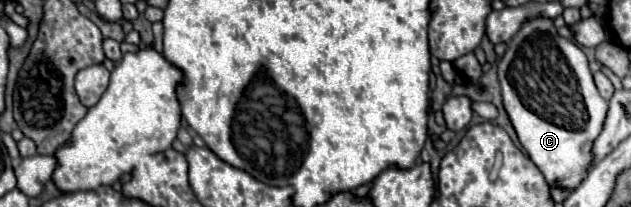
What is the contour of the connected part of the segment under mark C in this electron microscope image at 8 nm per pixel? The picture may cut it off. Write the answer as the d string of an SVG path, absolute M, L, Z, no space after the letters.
M534 16L528 18L516 36L508 42L504 56L498 62L498 82L502 90L502 104L508 112L508 118L518 134L522 148L528 152L532 162L540 168L548 184L560 184L574 190L586 174L586 168L592 160L590 148L602 130L608 102L598 94L588 68L588 58L582 48L560 36L552 18Z

